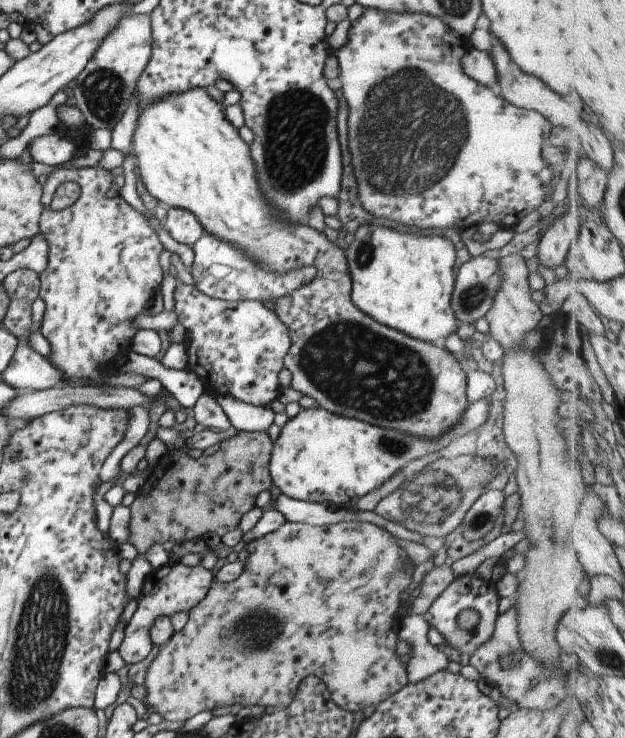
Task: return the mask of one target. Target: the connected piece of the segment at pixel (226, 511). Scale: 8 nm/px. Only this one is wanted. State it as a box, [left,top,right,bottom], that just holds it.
[128,432,273,555]

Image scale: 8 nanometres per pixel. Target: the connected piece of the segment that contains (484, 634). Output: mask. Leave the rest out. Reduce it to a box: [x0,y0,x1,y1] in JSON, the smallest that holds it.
[424,573,499,654]

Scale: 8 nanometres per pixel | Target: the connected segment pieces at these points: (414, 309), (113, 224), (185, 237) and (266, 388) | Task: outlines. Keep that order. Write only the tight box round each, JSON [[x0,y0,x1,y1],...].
[[343,224,459,345],[38,167,164,386],[162,208,204,247],[174,280,292,406]]

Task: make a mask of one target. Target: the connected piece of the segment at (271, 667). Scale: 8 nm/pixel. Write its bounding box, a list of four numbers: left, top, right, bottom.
[143,522,415,722]

